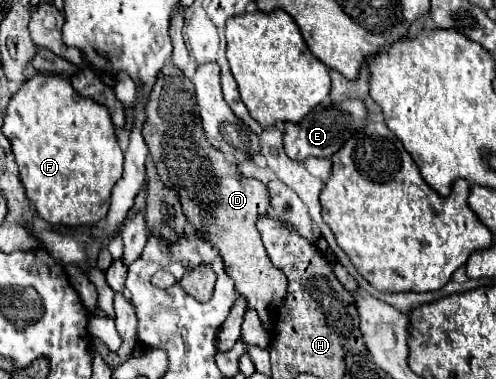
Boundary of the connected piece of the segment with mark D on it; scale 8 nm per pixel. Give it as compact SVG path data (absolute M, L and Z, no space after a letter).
M166 65L158 75L146 103L144 139L162 183L178 191L182 211L192 229L204 231L208 241L220 251L226 273L234 279L236 293L248 301L248 307L256 309L268 337L272 337L272 311L284 303L288 291L286 275L268 259L256 229L258 217L268 215L268 187L258 179L242 177L236 165L228 163L222 151L204 139L196 107L196 91L192 91L192 81L186 79L178 67Z

